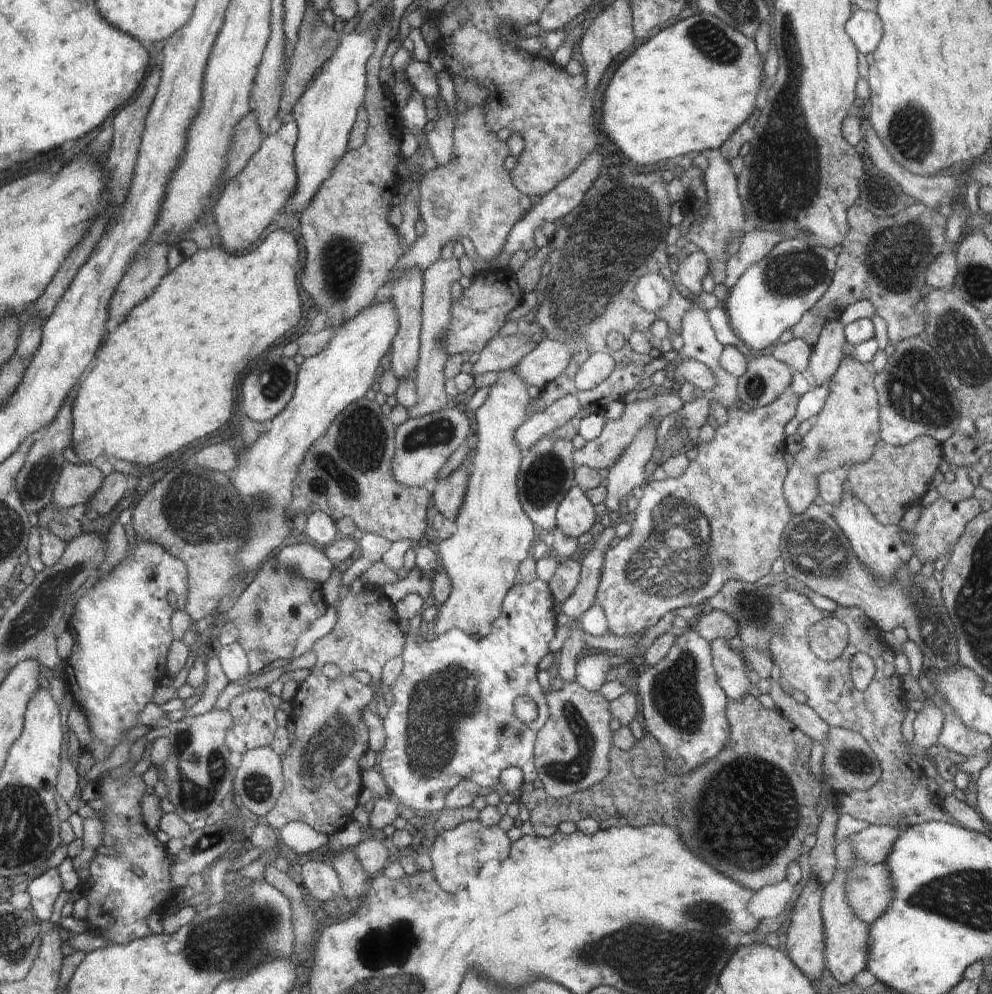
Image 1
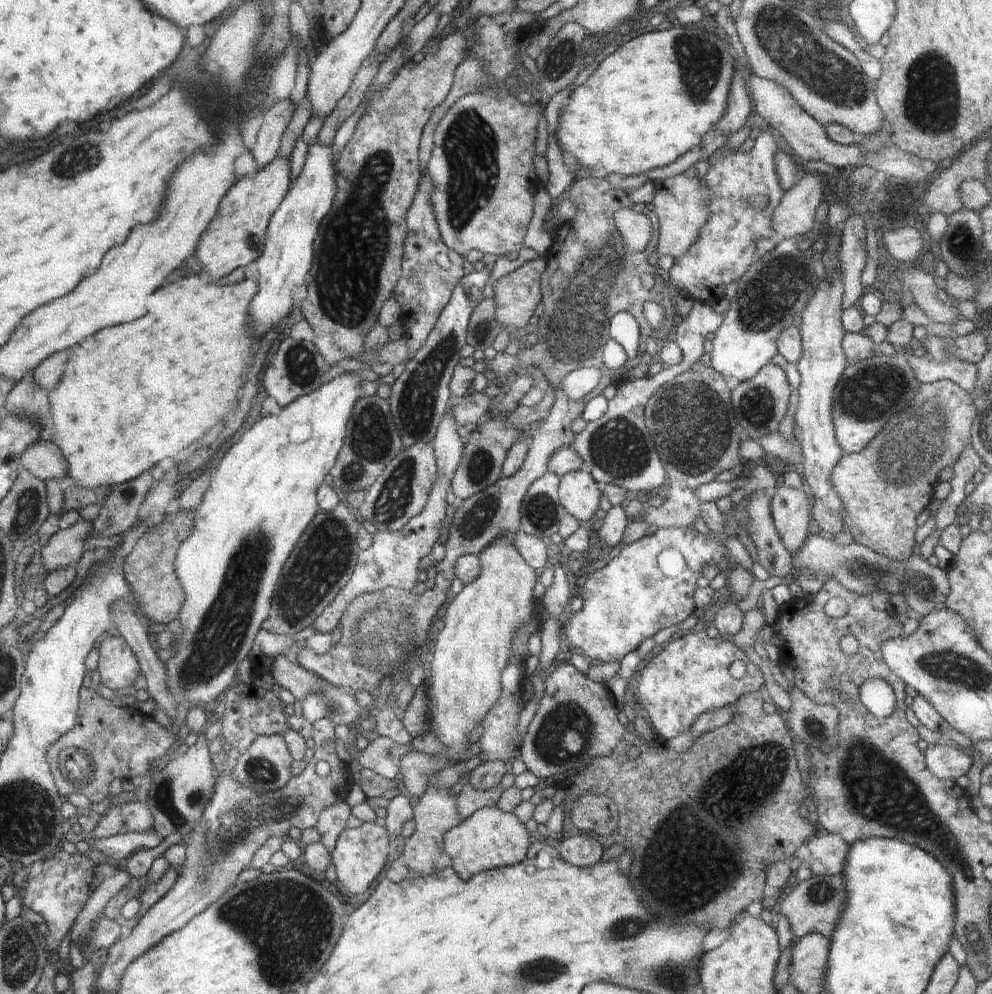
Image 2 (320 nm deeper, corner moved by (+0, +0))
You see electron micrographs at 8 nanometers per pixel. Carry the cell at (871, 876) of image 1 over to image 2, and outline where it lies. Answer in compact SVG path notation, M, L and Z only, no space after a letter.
M842 874L837 876L815 876L800 884L788 893L784 901L778 906L786 920L790 923L790 930L794 935L794 943L800 938L810 934L810 932L820 932L824 936L831 938L842 906L844 906L844 896L846 896L846 884L844 884L844 876Z

